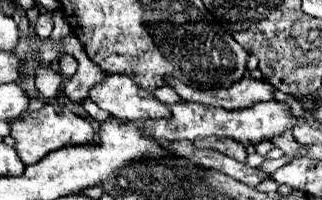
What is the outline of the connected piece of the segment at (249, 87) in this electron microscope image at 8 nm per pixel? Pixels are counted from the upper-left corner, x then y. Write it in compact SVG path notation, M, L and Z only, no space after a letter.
M164 77L166 85L170 85L182 99L186 101L200 101L204 105L222 107L222 109L244 109L248 105L254 105L256 101L270 101L274 99L274 87L264 79L252 79L242 77L240 81L232 83L228 89L194 89L190 85L184 85L176 77Z

